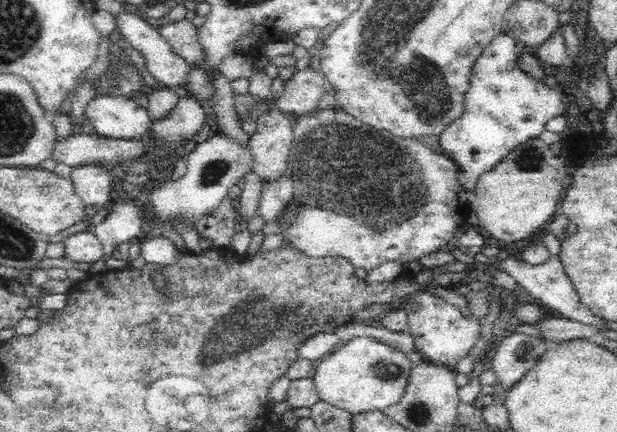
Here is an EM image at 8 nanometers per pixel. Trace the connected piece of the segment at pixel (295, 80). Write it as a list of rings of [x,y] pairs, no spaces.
[[[307,67],[298,70],[284,84],[282,95],[275,101],[284,113],[305,114],[317,108],[327,86],[323,71]]]

